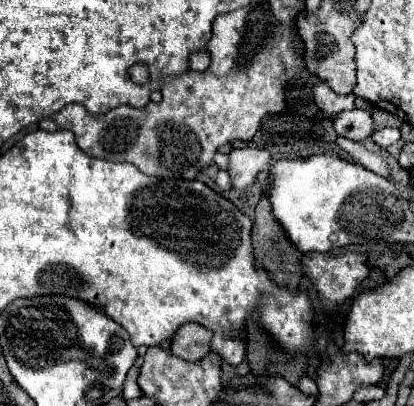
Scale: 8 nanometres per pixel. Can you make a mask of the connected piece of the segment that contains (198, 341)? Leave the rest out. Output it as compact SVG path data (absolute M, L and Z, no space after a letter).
M188 324L184 330L178 330L176 338L170 344L170 352L182 360L194 362L204 358L210 352L210 338L212 332L198 324Z

